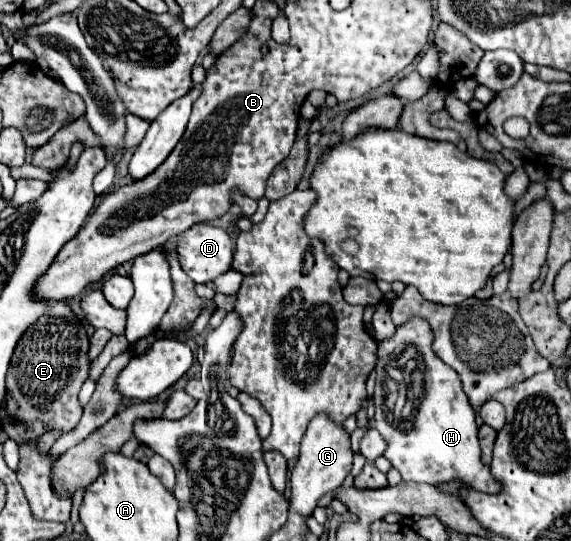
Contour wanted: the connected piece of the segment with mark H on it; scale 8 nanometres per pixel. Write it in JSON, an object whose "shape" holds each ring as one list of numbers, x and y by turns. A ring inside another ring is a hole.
{"shape":[[411,319,411,323,405,323,403,327,395,327,393,337,379,341,375,371,377,371,375,393,373,393,375,429,387,441,387,451,383,455,401,473,403,481,437,485,451,479,461,479,467,487,473,487,477,491,489,491,489,493,499,491,499,483,493,479,489,467,481,463,475,411,461,387,459,375,431,351,431,327,427,327,425,319],[409,343,417,347,417,351,423,355,423,361,425,361,425,399,419,405,419,417,413,421,413,429,399,431,399,429,391,429,383,413,385,391,381,383,385,377,385,367,387,367,383,359,391,359,393,353,401,353,403,347]]}

